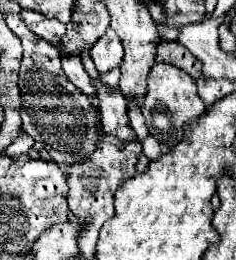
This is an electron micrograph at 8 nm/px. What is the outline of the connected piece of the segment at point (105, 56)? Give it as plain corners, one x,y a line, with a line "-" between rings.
107,29
107,33
91,49
91,59
95,61
95,67
101,75
109,73
115,67
121,67
123,55
125,51
123,51
121,39
113,29

